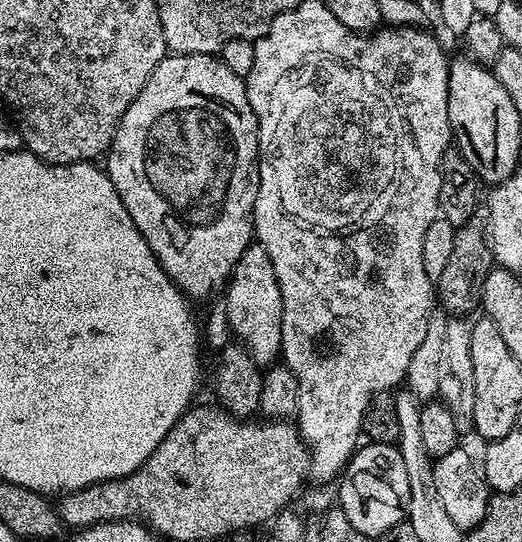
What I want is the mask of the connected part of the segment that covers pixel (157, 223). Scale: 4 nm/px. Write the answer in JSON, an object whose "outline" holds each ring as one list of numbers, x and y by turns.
{"outline":[[167,54,152,70,144,90,136,94,132,106,124,114,120,126,114,135,114,141,110,143,110,150,104,160,104,171,109,176,112,186,116,186,116,194,120,194,120,202,132,214,132,222,144,234,152,254,156,254,158,265,172,278,172,282,181,292,186,293,191,301,206,300,213,292,221,293,225,289,236,262,240,262,240,254,249,248,254,236,254,203,258,193,258,123,256,114,248,102,246,82,243,77,232,74,228,66,217,55,188,54,179,56]]}

